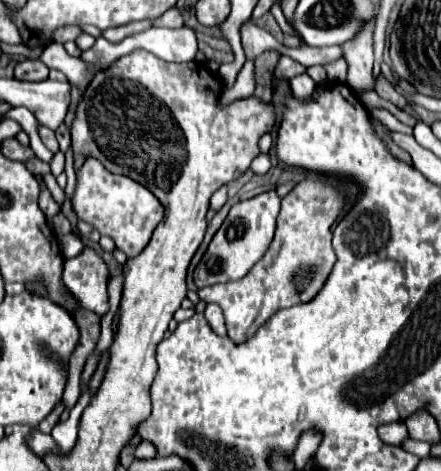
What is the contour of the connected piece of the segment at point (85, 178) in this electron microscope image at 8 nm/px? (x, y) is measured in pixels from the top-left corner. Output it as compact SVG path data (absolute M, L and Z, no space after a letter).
M89 156L77 172L73 208L79 220L95 226L99 234L109 236L115 242L115 246L127 254L127 258L135 258L149 244L155 226L163 220L165 214L161 202L145 186L137 184L127 176L111 174L99 160L93 160Z

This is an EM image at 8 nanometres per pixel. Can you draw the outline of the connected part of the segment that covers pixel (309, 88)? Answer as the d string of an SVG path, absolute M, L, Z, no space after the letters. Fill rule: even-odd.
M305 72L295 76L295 78L291 78L289 84L291 84L291 92L293 92L295 98L309 96L315 89L314 80Z

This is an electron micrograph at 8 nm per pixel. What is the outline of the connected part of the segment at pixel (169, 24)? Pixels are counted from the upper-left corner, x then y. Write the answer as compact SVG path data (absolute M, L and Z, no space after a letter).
M176 7L170 8L161 15L159 18L155 19L154 27L165 27L165 28L180 28L184 25L183 14L180 13Z

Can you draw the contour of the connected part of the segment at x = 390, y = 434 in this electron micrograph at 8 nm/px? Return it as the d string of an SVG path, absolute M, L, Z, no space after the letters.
M393 422L393 424L381 424L379 430L379 438L385 442L385 444L393 444L393 446L399 446L409 434L407 434L407 428L403 422Z

